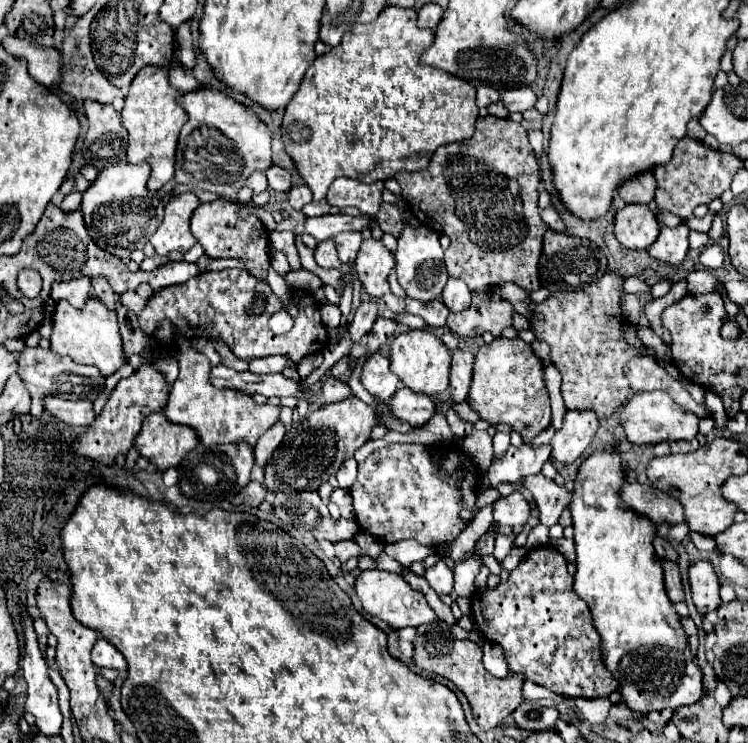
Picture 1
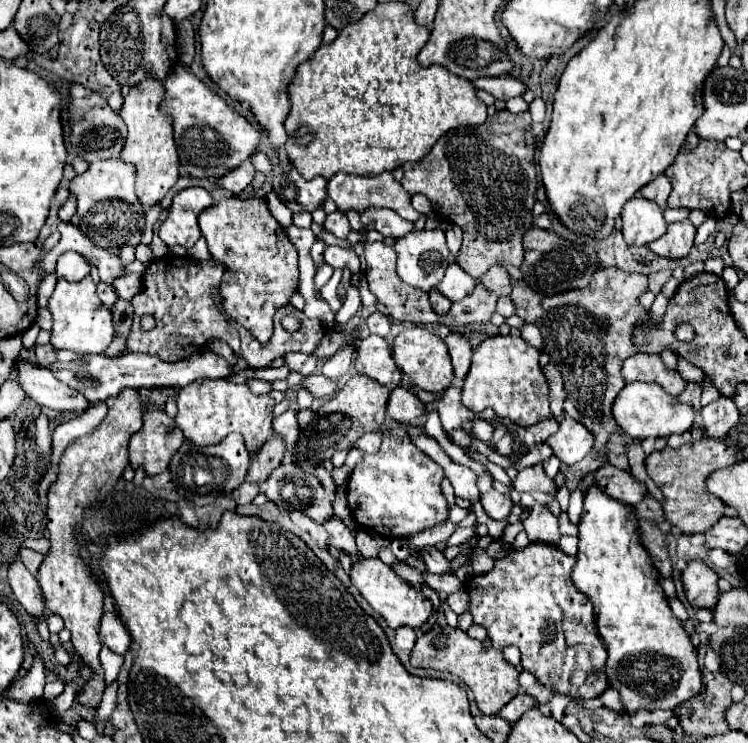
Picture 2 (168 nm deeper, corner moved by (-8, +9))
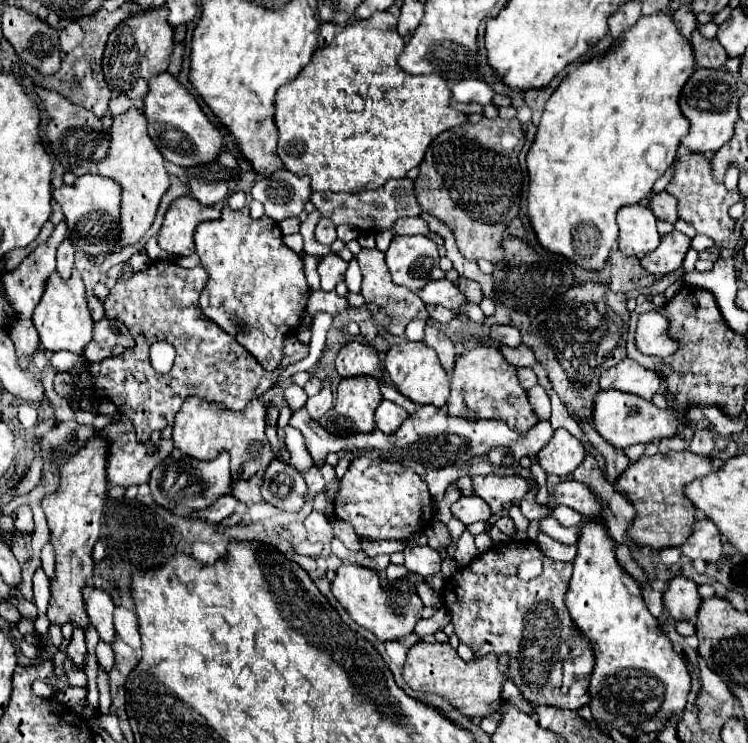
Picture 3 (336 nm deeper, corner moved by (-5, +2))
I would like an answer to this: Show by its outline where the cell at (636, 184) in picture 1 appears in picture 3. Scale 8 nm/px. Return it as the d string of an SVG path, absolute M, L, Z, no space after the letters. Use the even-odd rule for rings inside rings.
M667 191L653 193L649 207L651 207L653 215L655 215L659 221L675 223L675 221L679 219L679 217L677 217L677 207L675 207L675 197L669 195Z

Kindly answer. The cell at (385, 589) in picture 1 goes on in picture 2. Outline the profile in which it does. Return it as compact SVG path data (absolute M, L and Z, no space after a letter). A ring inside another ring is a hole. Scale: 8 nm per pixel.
M368 558L352 564L350 570L350 580L356 586L356 590L366 598L366 602L386 620L388 628L396 630L400 626L422 626L430 612L432 612L432 602L422 596L420 590L412 588L406 580L396 576L388 564L384 564L380 558Z

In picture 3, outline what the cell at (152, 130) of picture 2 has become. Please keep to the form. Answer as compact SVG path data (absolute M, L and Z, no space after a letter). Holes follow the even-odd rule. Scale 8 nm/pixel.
M137 107L117 115L111 125L111 147L103 163L99 163L99 173L115 179L123 187L121 199L121 245L137 243L151 227L159 201L169 189L169 173L159 147L147 133L145 113Z

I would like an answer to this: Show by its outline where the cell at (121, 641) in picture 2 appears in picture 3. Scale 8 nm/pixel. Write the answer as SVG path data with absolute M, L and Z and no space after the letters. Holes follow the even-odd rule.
M85 589L85 609L91 619L91 625L97 629L101 641L113 643L115 639L115 625L113 625L113 601L111 597L101 589Z

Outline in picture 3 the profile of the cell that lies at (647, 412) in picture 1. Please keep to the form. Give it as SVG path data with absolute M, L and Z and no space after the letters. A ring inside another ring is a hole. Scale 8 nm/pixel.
M601 391L599 399L595 399L593 427L607 443L617 449L625 449L635 443L651 443L661 441L665 437L675 437L681 427L681 421L671 409L659 409L651 401L641 399L639 395L625 391Z

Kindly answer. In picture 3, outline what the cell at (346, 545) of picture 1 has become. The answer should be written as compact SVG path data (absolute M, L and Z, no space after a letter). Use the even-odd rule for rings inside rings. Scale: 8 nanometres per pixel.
M313 511L307 519L305 519L305 529L307 529L307 539L313 541L313 543L331 543L333 541L333 525L331 521L319 513L319 511Z

